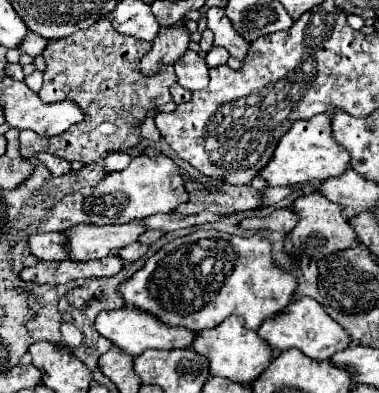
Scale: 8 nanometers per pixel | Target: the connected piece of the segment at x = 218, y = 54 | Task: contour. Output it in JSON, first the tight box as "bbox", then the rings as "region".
{"bbox":[205,46,229,66],"region":[[[213,46],[213,48],[207,52],[205,62],[207,62],[207,66],[221,66],[221,64],[227,62],[227,58],[229,58],[229,52],[227,52],[225,48]]]}

